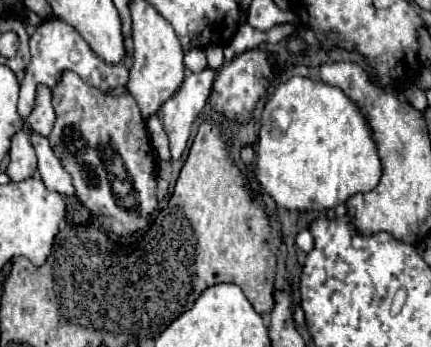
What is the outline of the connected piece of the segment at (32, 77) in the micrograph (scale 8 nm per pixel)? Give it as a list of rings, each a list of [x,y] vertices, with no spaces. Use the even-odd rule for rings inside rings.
[[[50,18],[42,26],[36,28],[36,32],[30,36],[30,52],[32,52],[32,60],[30,60],[30,64],[26,68],[26,76],[20,84],[20,100],[18,100],[18,112],[22,114],[24,120],[28,118],[28,114],[34,108],[36,84],[46,84],[46,86],[54,88],[64,70],[76,72],[86,84],[90,84],[94,88],[100,88],[100,90],[124,86],[128,82],[128,70],[124,68],[124,64],[102,62],[90,50],[90,46],[84,42],[84,38],[72,26],[68,26],[66,22],[62,22],[58,18]]]

